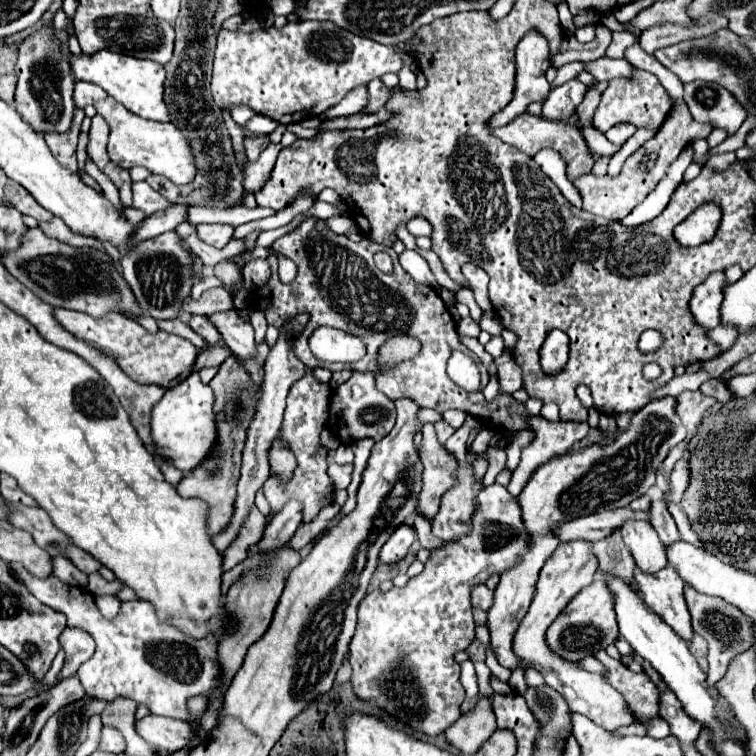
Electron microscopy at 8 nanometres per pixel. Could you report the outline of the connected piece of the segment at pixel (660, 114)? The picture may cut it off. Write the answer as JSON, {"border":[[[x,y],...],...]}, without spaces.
{"border":[[[636,70],[632,78],[618,78],[618,80],[608,82],[608,88],[604,90],[604,96],[594,112],[594,126],[600,132],[606,132],[614,124],[620,124],[620,122],[632,122],[632,124],[652,128],[654,124],[664,122],[664,118],[670,112],[670,104],[672,100],[668,92],[662,88],[662,84],[658,82],[658,78],[644,70]]]}

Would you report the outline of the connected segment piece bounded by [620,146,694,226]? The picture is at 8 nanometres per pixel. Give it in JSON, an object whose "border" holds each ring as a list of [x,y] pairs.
{"border":[[[686,146],[686,148],[682,150],[682,154],[678,156],[676,164],[670,166],[668,176],[664,176],[664,178],[660,180],[660,184],[654,188],[654,192],[650,192],[650,194],[646,196],[646,200],[644,200],[642,204],[638,204],[638,206],[636,206],[626,218],[622,218],[620,222],[622,222],[624,226],[640,226],[640,224],[644,224],[644,222],[656,218],[656,216],[668,206],[672,192],[674,192],[676,186],[682,182],[682,174],[684,174],[684,170],[690,166],[692,156],[694,156],[692,146]]]}

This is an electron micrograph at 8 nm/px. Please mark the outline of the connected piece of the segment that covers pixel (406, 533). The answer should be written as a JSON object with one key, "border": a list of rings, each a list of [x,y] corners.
{"border":[[[400,524],[390,540],[380,550],[380,562],[384,564],[396,564],[406,556],[412,542],[416,540],[416,528],[412,524]]]}

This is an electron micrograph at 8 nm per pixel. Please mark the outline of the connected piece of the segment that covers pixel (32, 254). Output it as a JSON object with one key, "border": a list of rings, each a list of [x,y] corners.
{"border":[[[30,228],[22,246],[16,252],[2,256],[8,272],[32,290],[40,300],[56,308],[68,308],[86,312],[94,318],[102,318],[108,312],[138,314],[136,296],[124,282],[120,262],[114,262],[106,252],[96,248],[74,248],[64,242],[56,242],[42,234],[40,228]]]}

